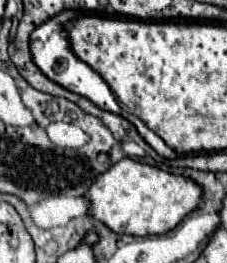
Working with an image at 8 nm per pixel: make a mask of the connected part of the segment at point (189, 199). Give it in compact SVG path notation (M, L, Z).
M126 157L100 175L86 197L92 203L92 215L106 223L112 231L144 237L164 235L180 225L188 213L200 207L198 197L202 197L202 189L198 189L190 177L174 175Z

